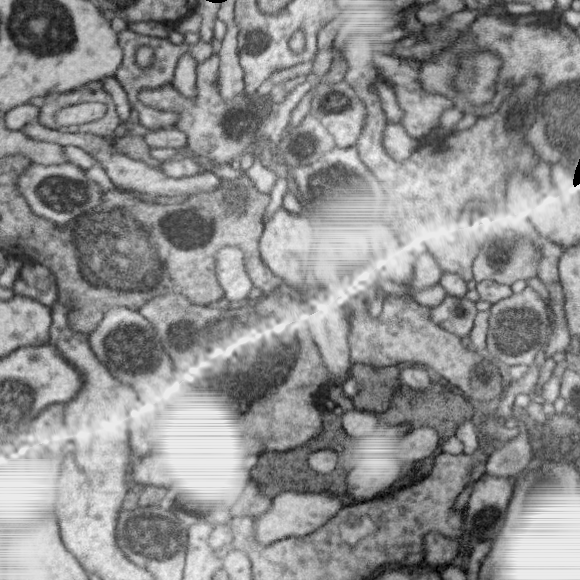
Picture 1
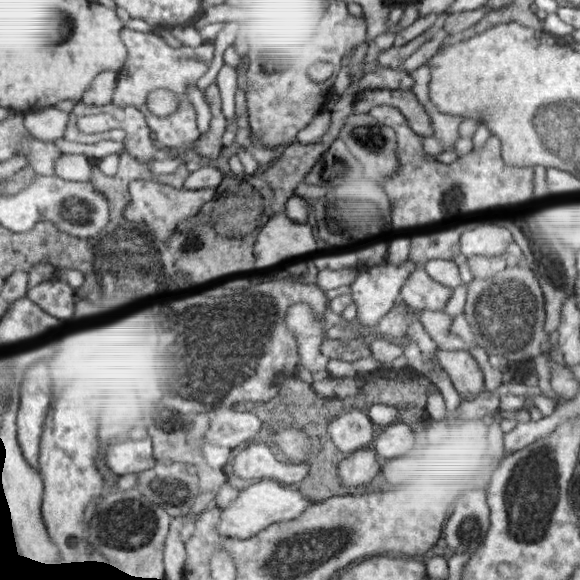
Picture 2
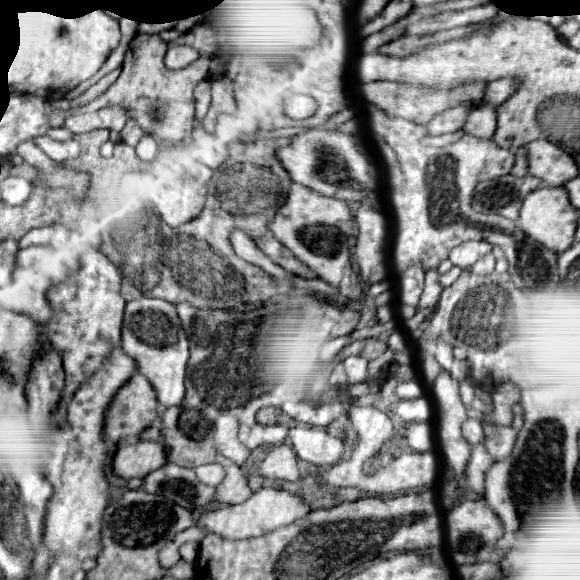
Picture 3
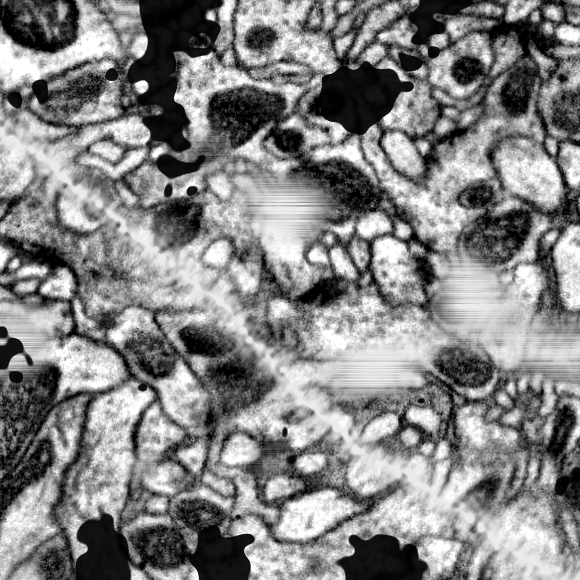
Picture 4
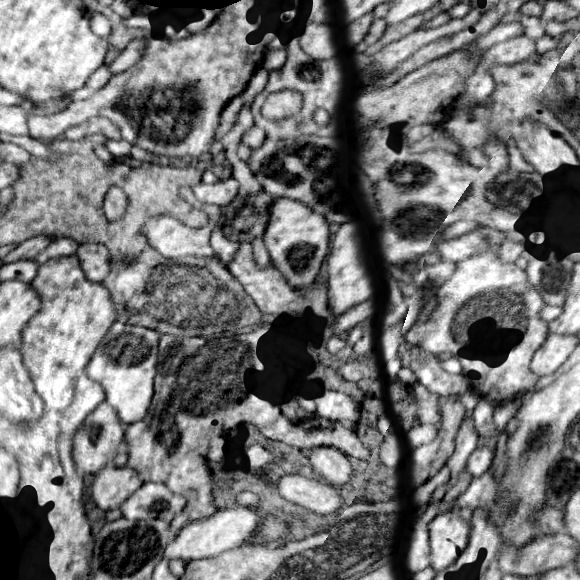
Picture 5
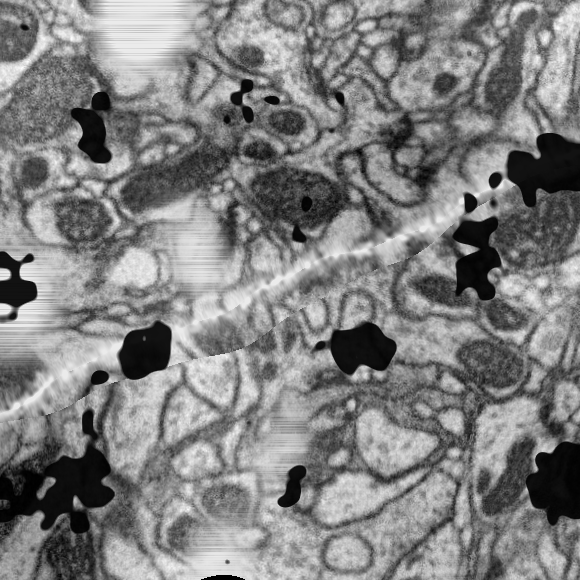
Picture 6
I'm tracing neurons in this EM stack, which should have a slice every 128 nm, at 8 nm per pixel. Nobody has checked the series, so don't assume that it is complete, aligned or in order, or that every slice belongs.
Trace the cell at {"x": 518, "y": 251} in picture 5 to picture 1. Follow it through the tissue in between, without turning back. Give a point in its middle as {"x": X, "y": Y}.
{"x": 494, "y": 292}

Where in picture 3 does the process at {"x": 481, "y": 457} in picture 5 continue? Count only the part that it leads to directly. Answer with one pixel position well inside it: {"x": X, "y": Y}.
{"x": 498, "y": 439}

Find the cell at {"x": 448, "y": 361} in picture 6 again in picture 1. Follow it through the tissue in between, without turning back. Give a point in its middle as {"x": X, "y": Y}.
{"x": 405, "y": 334}

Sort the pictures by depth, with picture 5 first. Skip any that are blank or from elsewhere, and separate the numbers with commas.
5, 3, 2, 1, 4, 6

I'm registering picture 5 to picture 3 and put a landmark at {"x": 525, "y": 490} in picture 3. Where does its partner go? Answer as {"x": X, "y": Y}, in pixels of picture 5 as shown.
{"x": 501, "y": 483}

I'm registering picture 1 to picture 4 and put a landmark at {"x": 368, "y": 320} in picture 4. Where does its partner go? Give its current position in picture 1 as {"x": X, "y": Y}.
{"x": 386, "y": 324}

